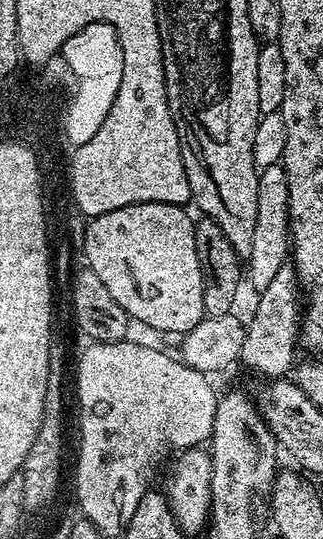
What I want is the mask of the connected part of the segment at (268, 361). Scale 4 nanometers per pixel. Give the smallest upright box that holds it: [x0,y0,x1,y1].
[240,263,304,378]

